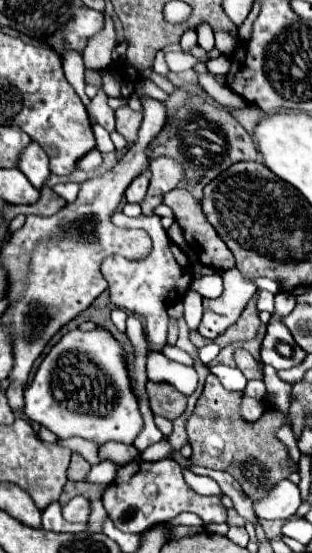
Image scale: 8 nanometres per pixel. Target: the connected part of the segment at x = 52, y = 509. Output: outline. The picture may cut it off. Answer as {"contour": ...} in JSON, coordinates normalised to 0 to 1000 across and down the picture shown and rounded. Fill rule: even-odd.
{"contour":[[[186,906],[160,910],[135,924],[135,953],[147,960],[173,960],[173,964],[269,964],[276,960],[276,949],[224,949],[218,942],[199,939],[192,910]]]}

